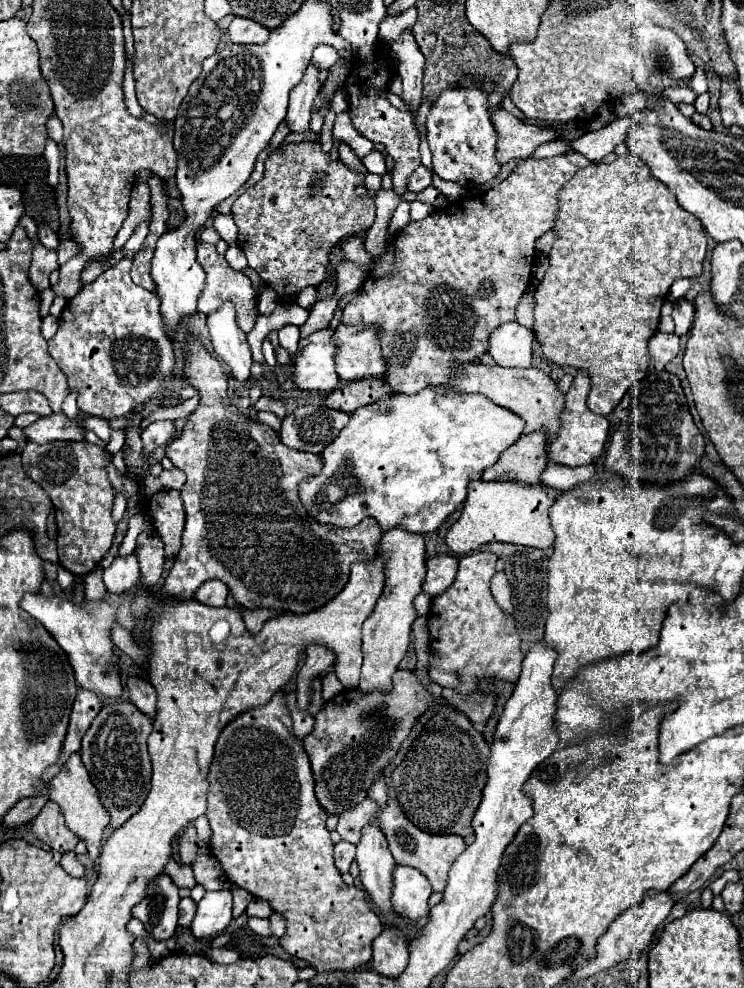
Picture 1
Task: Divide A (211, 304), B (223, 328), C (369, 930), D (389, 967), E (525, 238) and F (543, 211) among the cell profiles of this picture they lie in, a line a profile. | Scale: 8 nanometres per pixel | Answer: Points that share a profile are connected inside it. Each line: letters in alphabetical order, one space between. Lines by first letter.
A
B
C
D
E F

